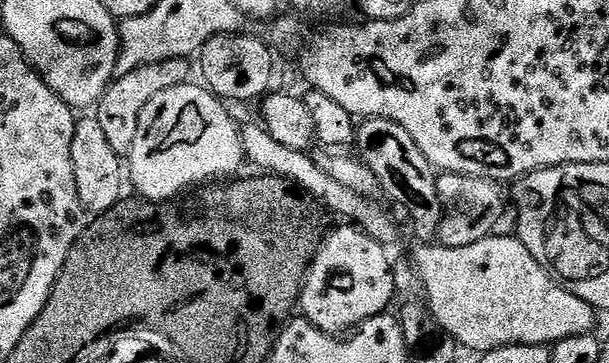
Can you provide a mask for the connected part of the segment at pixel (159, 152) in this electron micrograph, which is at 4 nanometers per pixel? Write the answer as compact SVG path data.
M199 82L178 84L152 98L141 110L133 150L125 158L130 187L132 184L144 200L171 202L194 184L218 176L234 177L234 172L245 164L243 137L240 125L235 125L226 107L230 108Z

